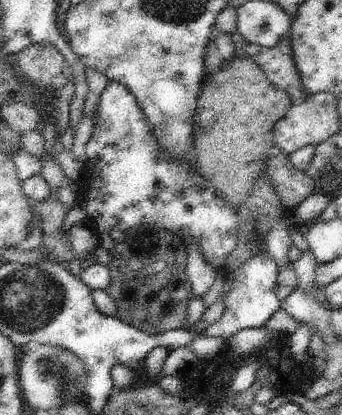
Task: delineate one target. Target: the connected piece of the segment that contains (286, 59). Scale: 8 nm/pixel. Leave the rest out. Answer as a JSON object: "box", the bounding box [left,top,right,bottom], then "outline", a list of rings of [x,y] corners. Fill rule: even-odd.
{"box":[240,35,308,106],"outline":[[[283,35],[274,47],[264,47],[258,44],[248,44],[240,52],[244,57],[250,57],[264,68],[264,73],[277,88],[287,91],[291,96],[292,106],[303,102],[308,96],[304,93],[299,71],[292,55],[291,36]]]}

